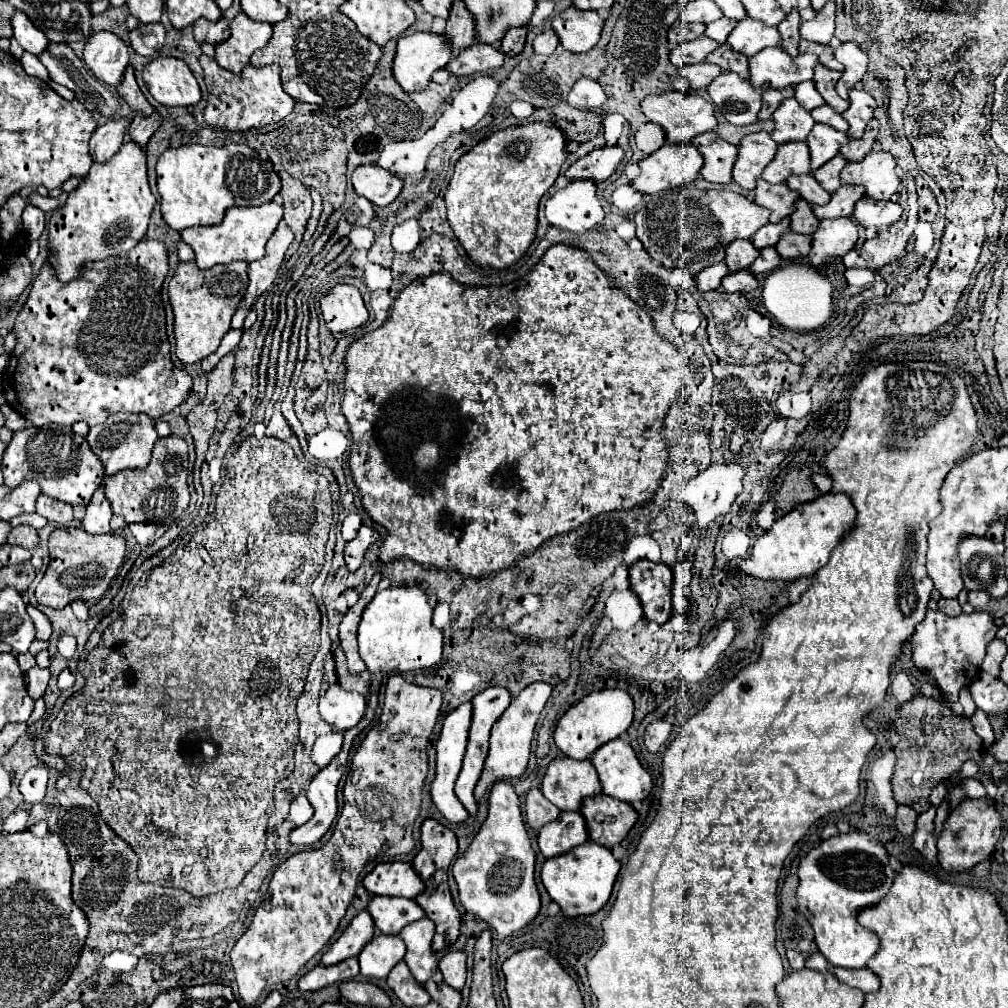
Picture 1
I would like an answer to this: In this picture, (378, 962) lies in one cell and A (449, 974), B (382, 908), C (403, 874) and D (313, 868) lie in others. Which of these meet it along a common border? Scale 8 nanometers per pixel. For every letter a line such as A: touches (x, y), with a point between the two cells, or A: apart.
A: apart
B: touches (387, 934)
C: apart
D: apart

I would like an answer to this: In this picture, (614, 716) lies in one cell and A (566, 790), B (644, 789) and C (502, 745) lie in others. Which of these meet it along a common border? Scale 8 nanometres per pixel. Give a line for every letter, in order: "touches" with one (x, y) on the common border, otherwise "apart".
A: touches (572, 757)
B: touches (603, 745)
C: apart

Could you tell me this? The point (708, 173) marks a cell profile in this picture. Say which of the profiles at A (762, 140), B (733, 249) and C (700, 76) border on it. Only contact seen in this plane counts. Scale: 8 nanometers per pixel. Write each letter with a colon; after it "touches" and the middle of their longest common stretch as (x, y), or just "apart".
A: touches (734, 163)
B: apart
C: apart

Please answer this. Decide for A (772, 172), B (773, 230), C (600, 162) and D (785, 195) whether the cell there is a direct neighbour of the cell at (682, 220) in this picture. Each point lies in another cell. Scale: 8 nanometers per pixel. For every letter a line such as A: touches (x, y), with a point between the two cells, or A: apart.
A: apart
B: touches (758, 229)
C: apart
D: touches (765, 208)

